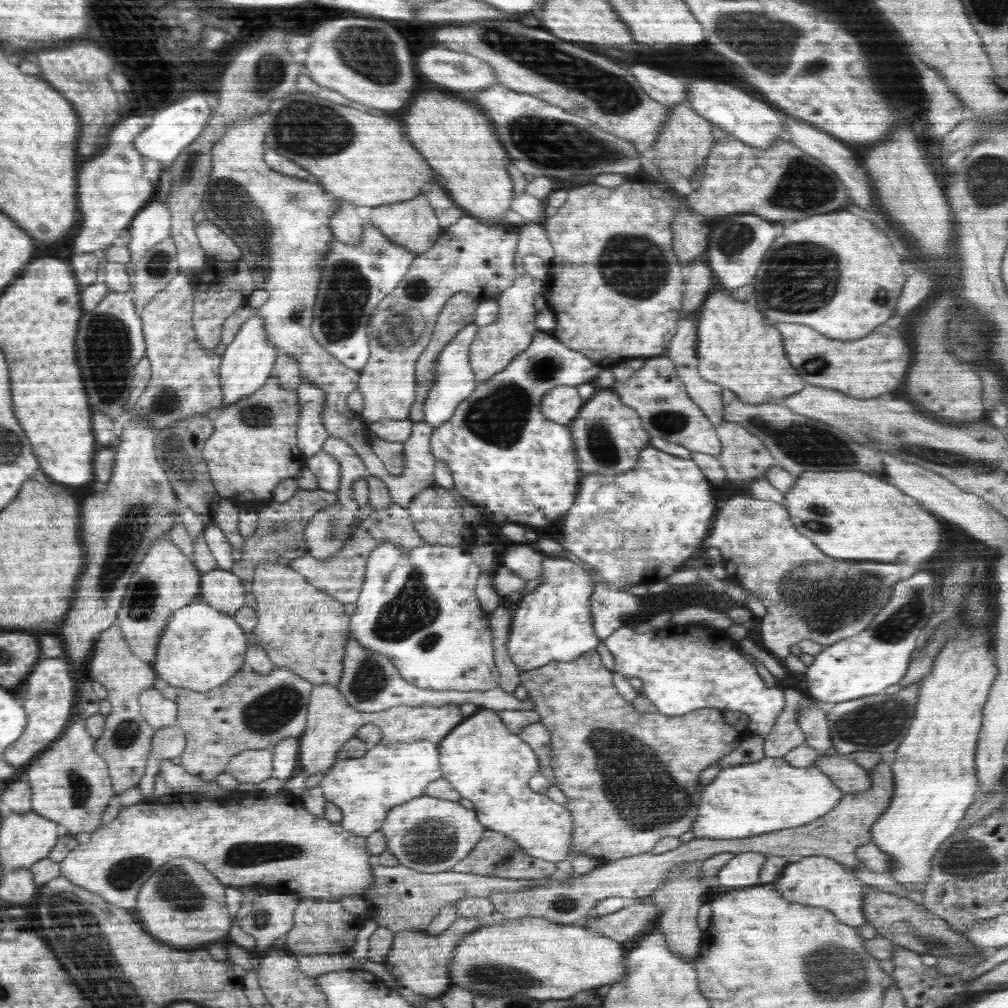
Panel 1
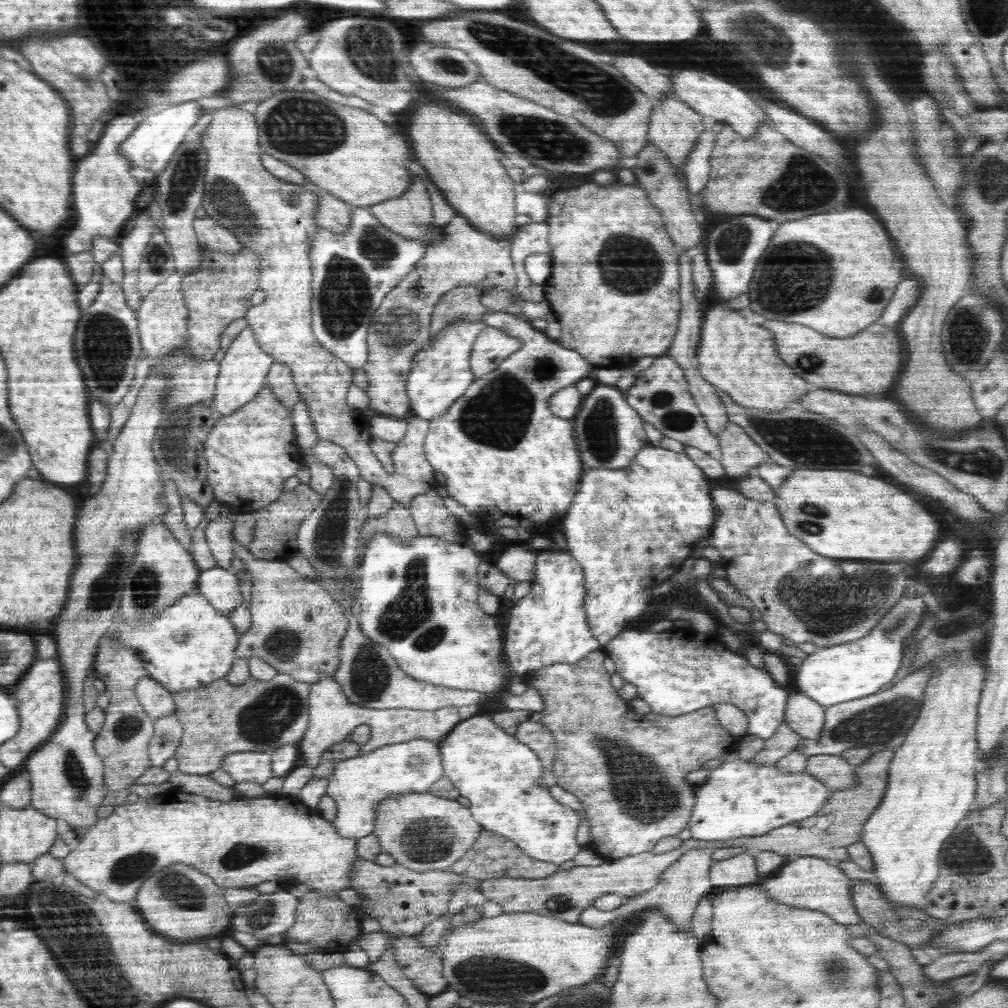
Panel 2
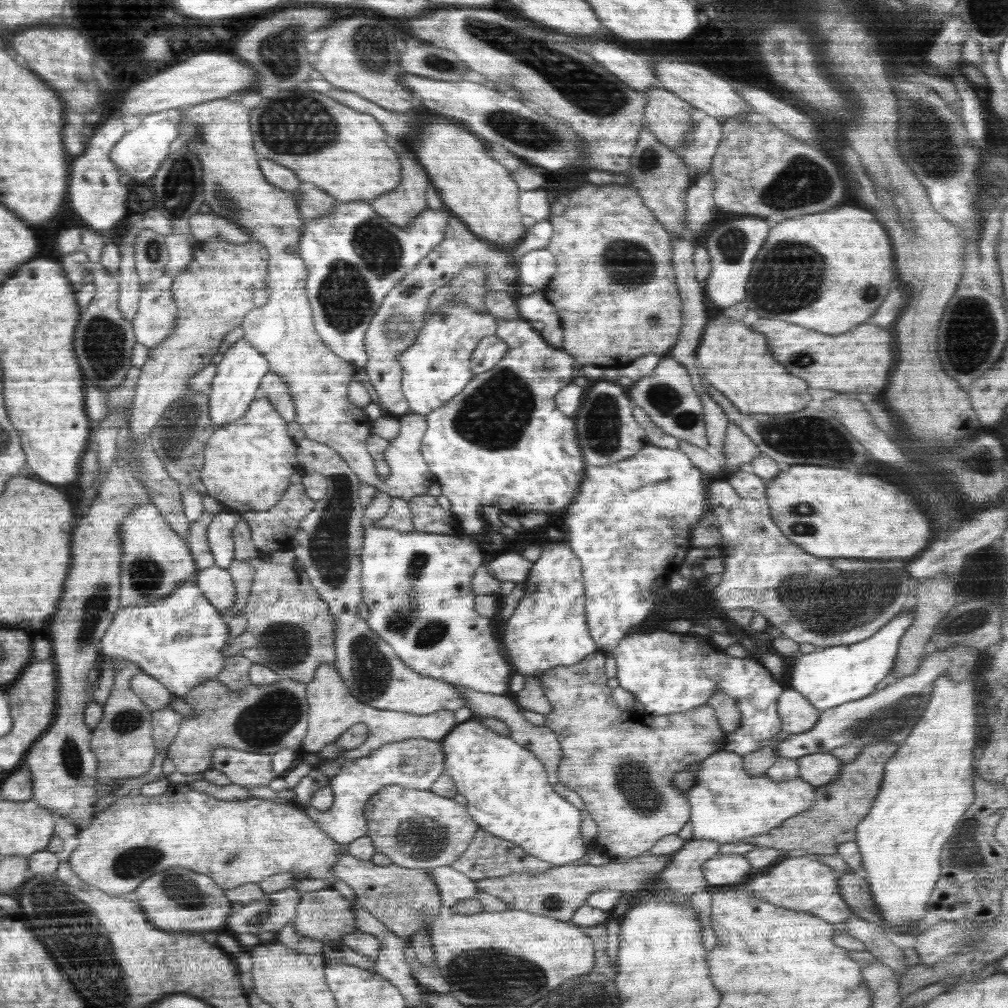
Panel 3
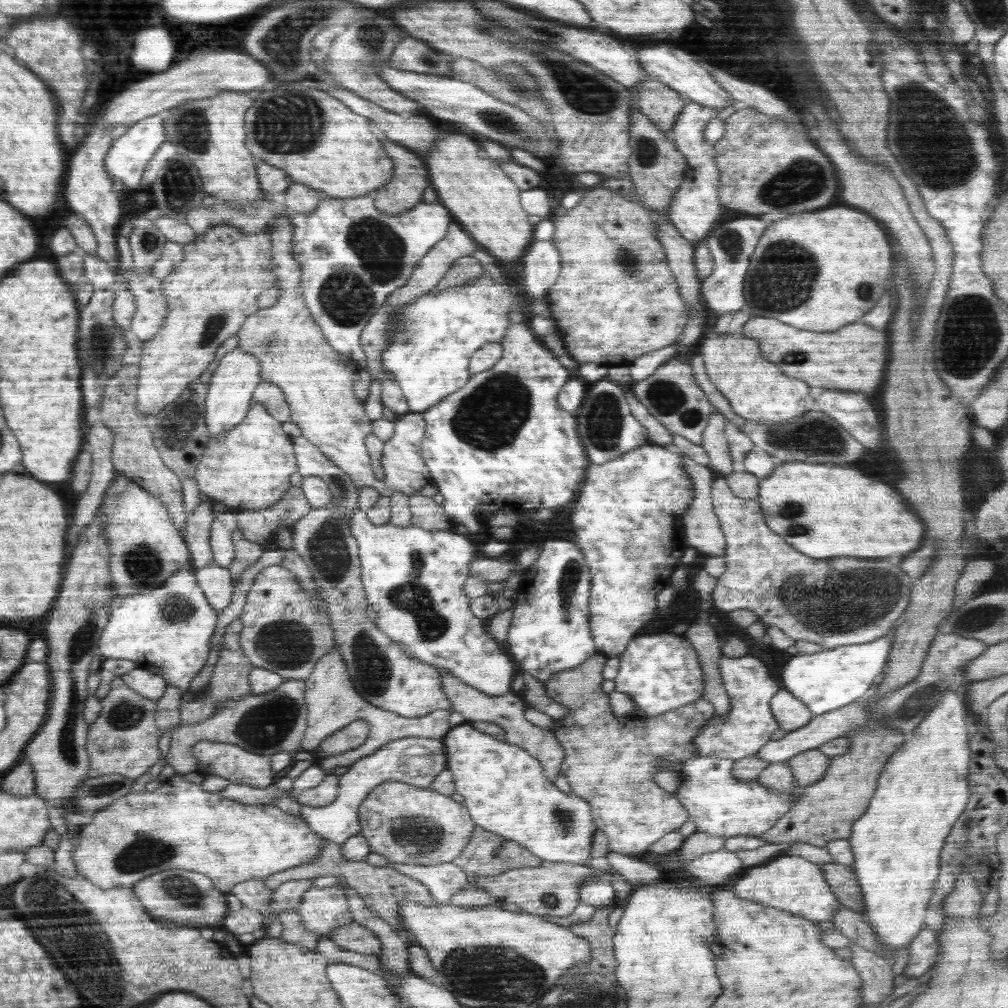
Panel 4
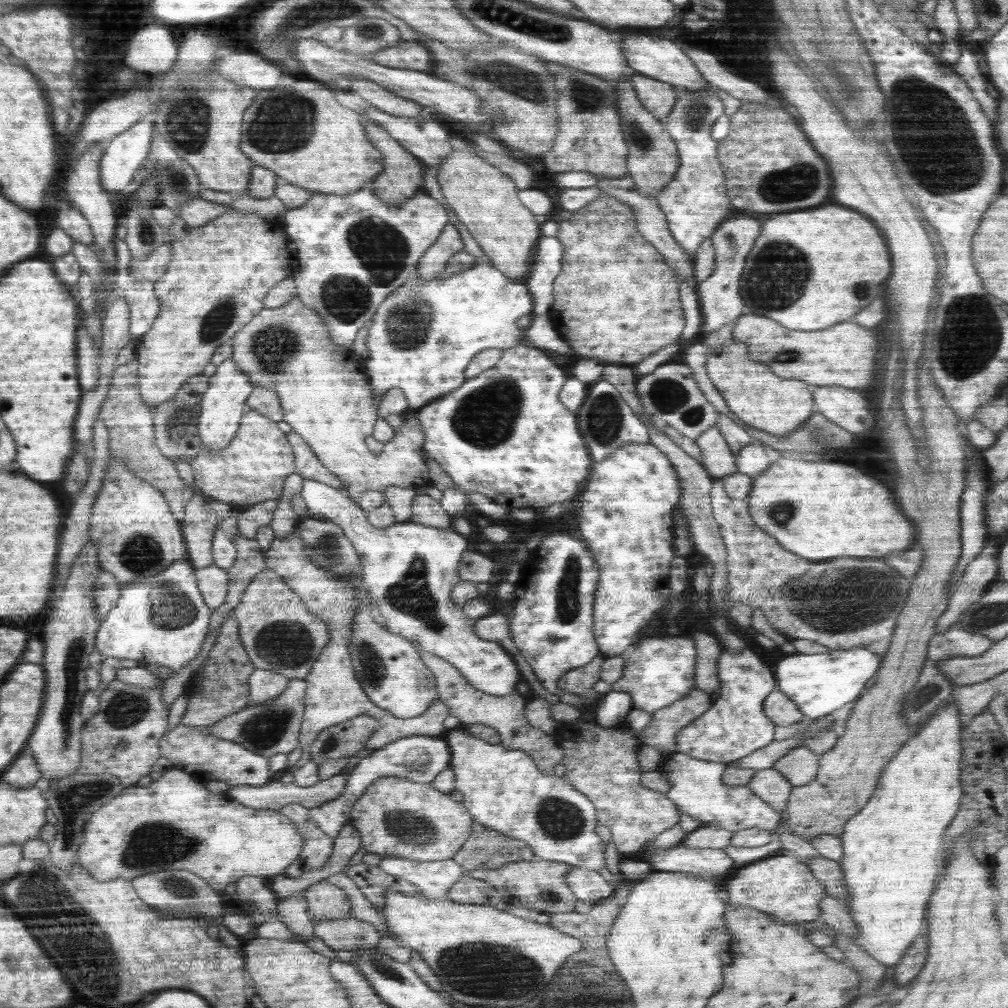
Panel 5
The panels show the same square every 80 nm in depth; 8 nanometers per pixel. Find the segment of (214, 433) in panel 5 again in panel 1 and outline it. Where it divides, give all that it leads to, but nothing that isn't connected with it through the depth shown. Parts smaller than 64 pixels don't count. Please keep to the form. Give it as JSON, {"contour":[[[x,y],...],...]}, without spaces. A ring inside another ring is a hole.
{"contour":[[[252,315],[246,319],[246,322],[236,333],[234,340],[227,345],[224,354],[221,355],[219,377],[223,394],[222,408],[235,404],[241,398],[257,392],[265,384],[265,381],[272,376],[278,355],[277,346],[274,346],[273,342],[269,342],[263,316]]]}

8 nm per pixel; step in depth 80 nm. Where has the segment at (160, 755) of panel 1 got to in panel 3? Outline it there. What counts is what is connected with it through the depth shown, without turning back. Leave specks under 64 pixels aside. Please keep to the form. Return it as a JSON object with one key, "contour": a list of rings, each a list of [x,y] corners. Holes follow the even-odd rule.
{"contour":[[[169,703],[162,710],[150,710],[150,720],[152,720],[152,739],[154,739],[154,748],[161,752],[167,750],[172,744],[179,726],[184,718],[177,714]]]}

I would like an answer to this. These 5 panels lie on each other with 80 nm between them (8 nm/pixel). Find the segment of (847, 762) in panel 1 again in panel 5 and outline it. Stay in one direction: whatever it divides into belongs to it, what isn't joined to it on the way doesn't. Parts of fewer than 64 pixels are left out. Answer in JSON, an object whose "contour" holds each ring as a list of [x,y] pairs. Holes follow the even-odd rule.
{"contour":[[[800,745],[781,756],[771,768],[784,774],[793,787],[804,786],[816,778],[818,759],[818,754]]]}

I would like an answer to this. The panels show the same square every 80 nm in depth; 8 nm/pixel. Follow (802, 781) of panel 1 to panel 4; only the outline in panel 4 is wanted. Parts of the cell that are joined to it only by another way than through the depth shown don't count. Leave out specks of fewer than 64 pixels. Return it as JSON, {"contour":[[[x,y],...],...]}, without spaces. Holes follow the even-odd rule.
{"contour":[[[715,756],[687,758],[678,770],[682,775],[682,786],[674,795],[686,809],[689,820],[696,824],[697,831],[726,839],[738,835],[760,837],[790,810],[803,787],[793,784],[789,792],[773,792],[757,781],[738,781],[733,774],[735,762],[731,758]]]}

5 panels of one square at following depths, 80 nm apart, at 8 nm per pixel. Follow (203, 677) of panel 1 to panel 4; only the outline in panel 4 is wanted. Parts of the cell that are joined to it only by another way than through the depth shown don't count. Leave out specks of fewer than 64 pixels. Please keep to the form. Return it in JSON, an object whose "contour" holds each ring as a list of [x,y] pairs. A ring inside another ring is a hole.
{"contour":[[[188,569],[174,573],[164,585],[142,590],[121,598],[121,603],[113,608],[108,624],[101,636],[99,654],[105,659],[132,660],[137,667],[161,676],[166,684],[180,688],[182,694],[188,691],[190,681],[207,663],[210,639],[216,630],[218,610],[205,597],[197,582],[196,574]]]}

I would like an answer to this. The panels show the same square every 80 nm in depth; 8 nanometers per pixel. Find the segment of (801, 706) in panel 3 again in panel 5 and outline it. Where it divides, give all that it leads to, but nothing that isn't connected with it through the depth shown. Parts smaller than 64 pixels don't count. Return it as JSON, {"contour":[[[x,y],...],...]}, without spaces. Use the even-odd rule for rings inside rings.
{"contour":[[[774,689],[764,700],[762,711],[774,724],[778,726],[790,726],[798,721],[807,720],[804,718],[798,705],[790,701],[781,690]]]}

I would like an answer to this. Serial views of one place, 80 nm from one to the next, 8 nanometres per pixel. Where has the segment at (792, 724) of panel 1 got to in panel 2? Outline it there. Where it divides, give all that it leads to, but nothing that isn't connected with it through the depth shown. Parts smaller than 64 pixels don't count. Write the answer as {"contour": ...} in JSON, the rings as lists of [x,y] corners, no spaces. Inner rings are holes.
{"contour":[[[783,720],[776,732],[765,740],[765,747],[755,756],[752,756],[751,762],[756,764],[775,764],[783,756],[790,754],[800,739],[801,736],[794,732]]]}

